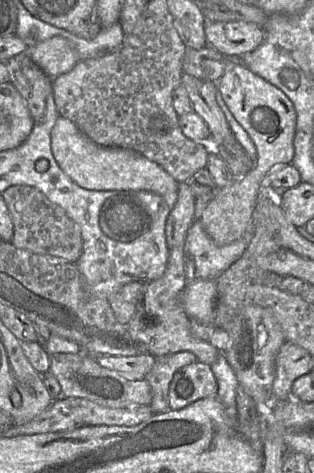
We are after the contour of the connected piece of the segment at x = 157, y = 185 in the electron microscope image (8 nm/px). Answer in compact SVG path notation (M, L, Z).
M58 116L51 131L51 148L59 167L78 186L94 191L150 191L158 194L177 192L176 181L157 163L126 148L101 147L85 136L67 118Z

